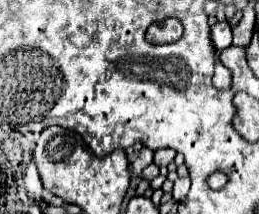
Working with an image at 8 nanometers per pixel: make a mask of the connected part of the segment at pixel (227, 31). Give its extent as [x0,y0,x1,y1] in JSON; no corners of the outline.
[210,21,232,57]

